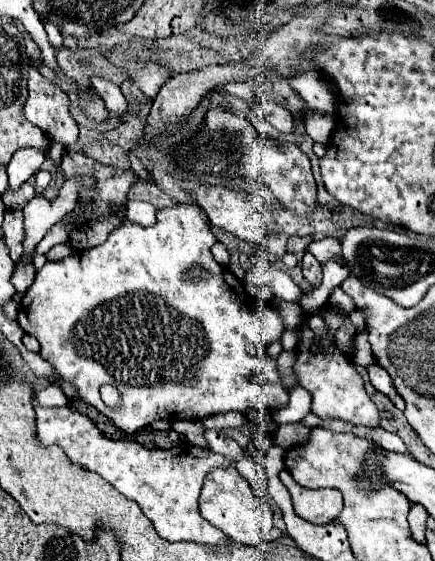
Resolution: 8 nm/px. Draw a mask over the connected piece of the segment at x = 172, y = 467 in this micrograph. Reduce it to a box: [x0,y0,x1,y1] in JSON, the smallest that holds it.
[35,406,227,544]

